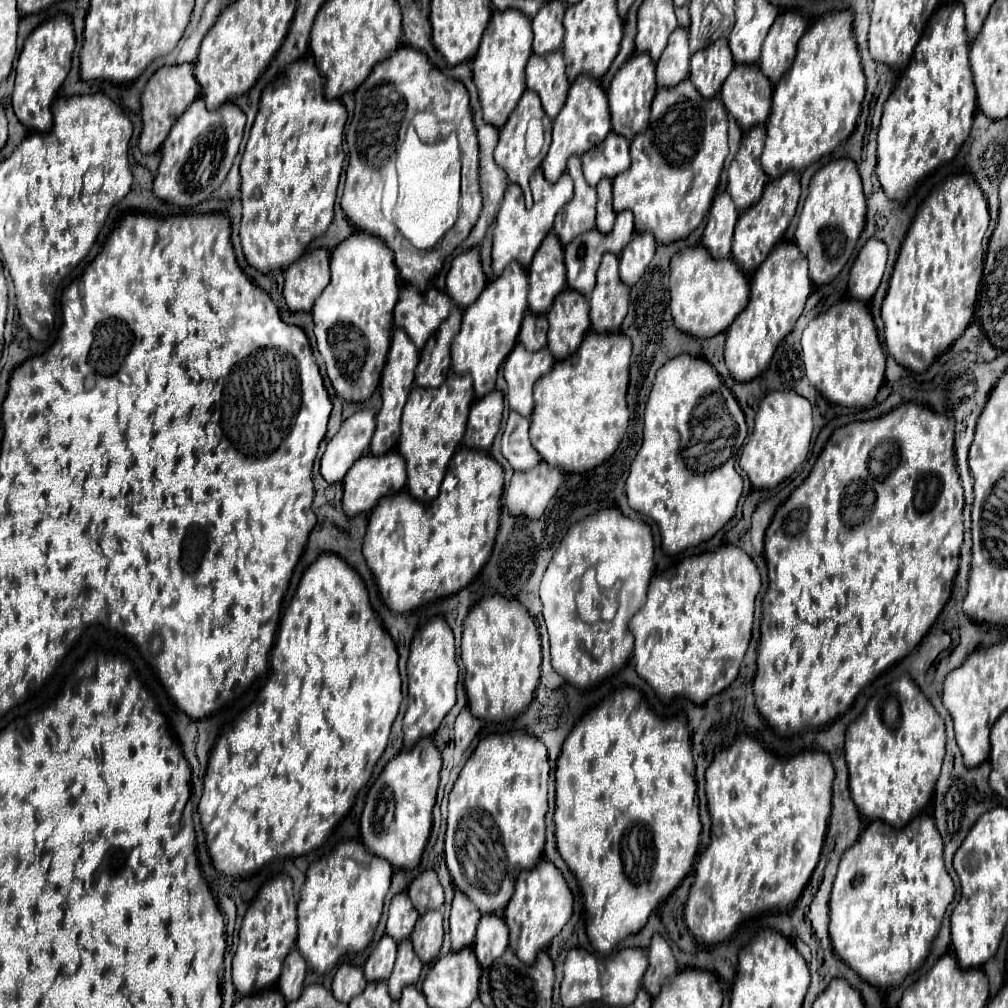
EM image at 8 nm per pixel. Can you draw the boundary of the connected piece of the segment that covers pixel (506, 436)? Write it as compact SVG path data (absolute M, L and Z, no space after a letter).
M510 411L502 433L502 455L514 471L530 471L542 459L528 439L530 419L516 411Z

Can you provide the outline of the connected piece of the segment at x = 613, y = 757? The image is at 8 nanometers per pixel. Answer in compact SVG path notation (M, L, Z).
M624 687L612 692L604 701L601 701L594 709L588 711L576 723L572 735L568 735L568 741L564 741L558 767L556 767L556 811L554 811L554 831L556 831L556 845L560 857L566 861L570 871L576 875L578 885L584 895L584 915L586 915L586 931L590 937L592 947L598 953L610 953L620 941L628 939L630 935L636 935L646 925L652 911L680 885L680 881L690 871L698 843L700 843L700 815L698 815L698 801L696 801L696 781L694 781L694 759L692 759L692 743L690 743L690 731L684 717L674 719L662 719L658 717L648 705L642 705L640 691L632 687Z

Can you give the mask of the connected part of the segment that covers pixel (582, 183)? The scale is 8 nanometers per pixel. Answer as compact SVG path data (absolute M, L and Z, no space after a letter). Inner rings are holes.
M578 157L568 159L568 173L574 179L574 199L556 215L554 223L554 233L562 247L596 227L596 189L586 183Z

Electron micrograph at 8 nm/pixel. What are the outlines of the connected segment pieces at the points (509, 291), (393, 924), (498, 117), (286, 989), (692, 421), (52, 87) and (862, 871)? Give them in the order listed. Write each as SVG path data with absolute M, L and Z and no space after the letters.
M512 261L504 267L502 277L490 281L480 299L476 299L476 303L472 303L472 307L462 313L460 331L452 341L452 369L460 375L468 373L474 379L474 393L478 399L494 389L498 367L516 345L522 317L528 311L526 297L528 275L520 267L520 263Z
M400 893L390 903L390 915L388 915L388 923L386 923L386 933L392 939L396 939L396 943L400 943L400 941L410 937L418 917L420 915L414 911L412 901L408 899L408 895Z
M494 11L484 35L480 49L472 61L474 83L480 93L480 105L484 111L484 121L502 127L514 107L518 105L522 93L526 91L526 63L532 55L532 27L530 17L520 11Z
M294 949L284 961L284 969L282 969L282 975L280 975L280 981L278 981L286 1003L296 1001L300 997L302 987L304 987L304 977L306 977L304 957Z
M678 355L656 373L644 411L644 441L632 461L630 475L626 479L626 495L628 505L634 511L652 517L658 523L664 553L676 555L712 539L734 517L742 493L742 477L736 473L734 463L746 435L748 425L736 397L708 361Z
M58 15L32 31L32 35L24 43L24 51L20 53L16 67L16 85L12 95L12 105L18 121L32 131L50 131L52 113L50 103L57 95L61 85L70 71L70 59L74 51L74 27L68 15Z
M930 817L914 819L904 829L892 829L890 825L876 821L860 839L844 853L830 897L830 941L834 953L854 969L860 979L876 989L898 987L904 977L920 969L930 955L932 943L940 933L942 917L954 899L954 883L944 869L942 839Z

